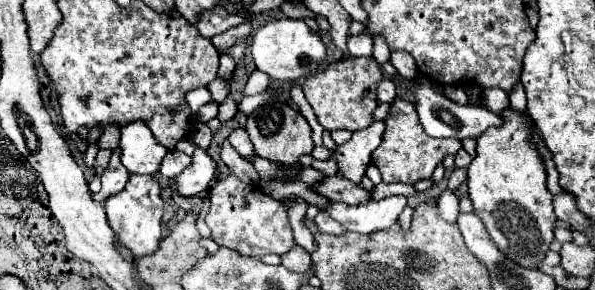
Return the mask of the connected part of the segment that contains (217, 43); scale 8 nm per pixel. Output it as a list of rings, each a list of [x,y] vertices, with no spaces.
[[[242,23],[242,25],[236,25],[236,27],[232,27],[232,29],[228,29],[226,33],[222,33],[222,35],[216,35],[216,37],[212,37],[210,41],[212,41],[212,45],[216,47],[216,51],[218,53],[224,53],[236,39],[240,39],[240,37],[244,37],[244,35],[248,35],[252,31],[252,27],[248,25],[248,23]]]

